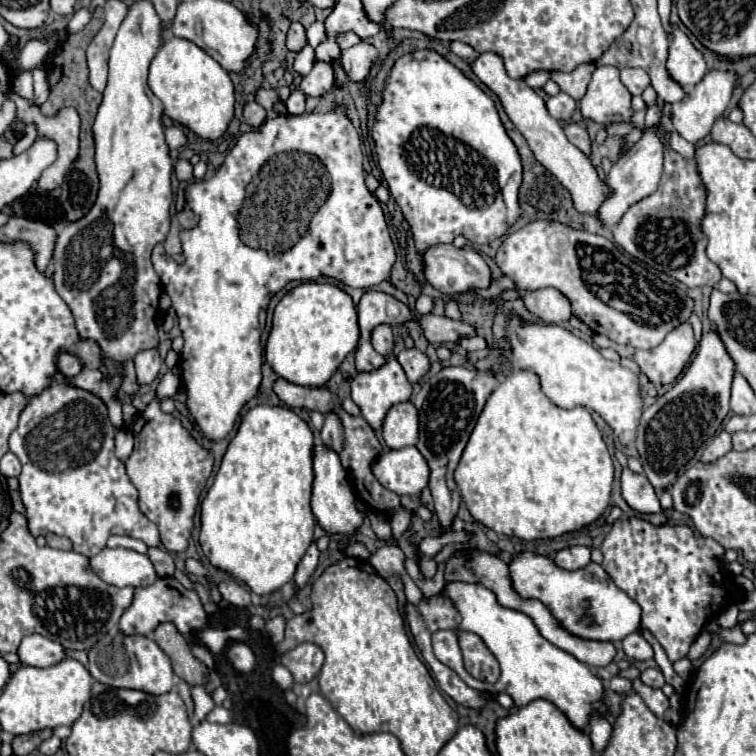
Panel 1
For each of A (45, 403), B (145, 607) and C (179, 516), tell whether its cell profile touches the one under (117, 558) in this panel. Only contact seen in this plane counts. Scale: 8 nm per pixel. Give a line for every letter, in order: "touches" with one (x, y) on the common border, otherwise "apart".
A: touches (97, 552)
B: touches (147, 585)
C: apart

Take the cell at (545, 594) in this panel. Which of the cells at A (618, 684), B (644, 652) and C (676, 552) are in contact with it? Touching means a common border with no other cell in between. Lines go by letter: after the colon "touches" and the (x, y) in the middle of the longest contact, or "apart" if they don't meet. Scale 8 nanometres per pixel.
A: apart
B: touches (628, 635)
C: touches (625, 593)

